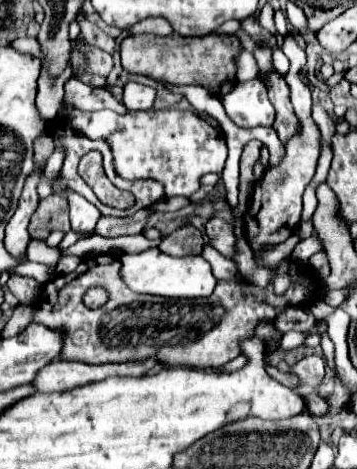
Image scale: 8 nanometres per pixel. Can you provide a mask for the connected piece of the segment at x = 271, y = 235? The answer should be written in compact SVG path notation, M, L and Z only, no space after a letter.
M288 36L284 40L282 50L290 60L290 70L286 74L286 82L290 86L290 102L292 102L294 114L298 118L298 134L294 134L290 140L286 140L282 144L284 146L282 160L278 164L270 166L266 170L264 178L255 183L252 204L248 214L244 216L246 238L252 248L258 248L260 244L278 244L292 236L292 232L298 226L300 216L302 216L302 192L304 192L308 180L316 172L316 164L318 164L320 150L322 150L320 130L310 116L310 106L312 106L310 88L300 78L300 68L306 64L306 52L298 48L298 44L294 42L292 36Z

